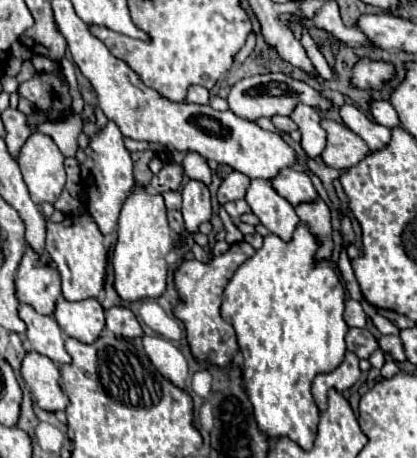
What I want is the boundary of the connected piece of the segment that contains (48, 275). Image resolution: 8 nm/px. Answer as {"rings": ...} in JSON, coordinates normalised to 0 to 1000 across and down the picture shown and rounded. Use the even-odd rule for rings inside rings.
{"rings":[[[72,539],[43,583],[38,648],[53,662],[72,662],[101,688],[120,688],[144,648],[139,587],[110,566],[110,557],[96,557]]]}

